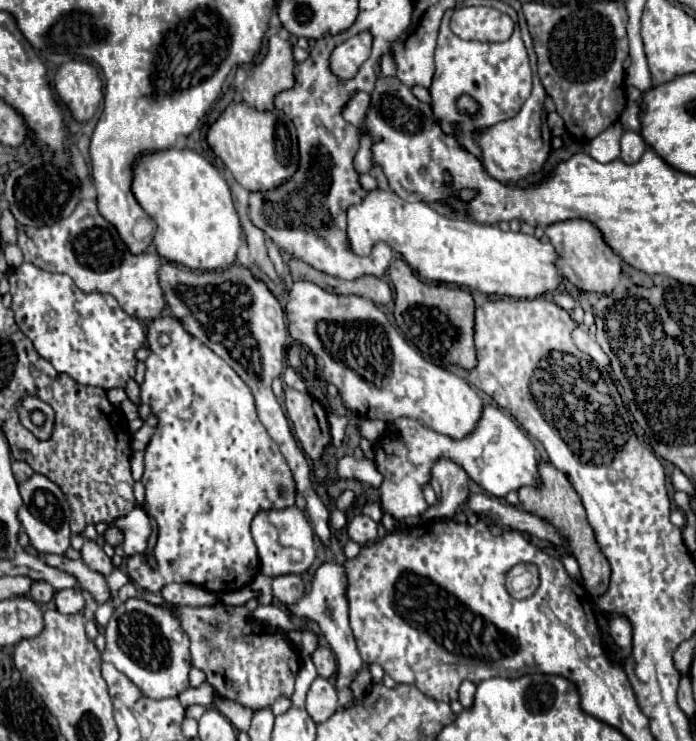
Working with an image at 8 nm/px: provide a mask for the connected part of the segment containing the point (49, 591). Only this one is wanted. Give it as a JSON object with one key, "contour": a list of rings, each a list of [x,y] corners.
{"contour":[[[34,582],[28,596],[32,600],[36,600],[38,604],[48,604],[54,598],[54,588],[50,584],[46,584],[46,582]]]}

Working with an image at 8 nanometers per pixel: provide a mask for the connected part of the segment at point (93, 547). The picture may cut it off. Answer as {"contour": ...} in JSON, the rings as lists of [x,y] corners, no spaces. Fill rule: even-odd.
{"contour":[[[86,540],[86,542],[84,542],[80,554],[82,554],[82,560],[84,560],[84,564],[86,564],[88,568],[92,568],[92,570],[96,570],[96,572],[100,572],[100,574],[104,574],[104,576],[108,576],[108,574],[112,574],[112,572],[116,570],[114,564],[112,564],[112,560],[110,560],[110,558],[106,556],[106,552],[102,550],[102,546],[98,546],[98,544],[92,542],[92,540]]]}

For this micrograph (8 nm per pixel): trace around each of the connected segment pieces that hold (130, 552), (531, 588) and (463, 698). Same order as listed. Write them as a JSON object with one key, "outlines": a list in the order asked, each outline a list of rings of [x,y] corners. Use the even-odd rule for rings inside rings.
{"outlines":[[[[134,508],[130,514],[126,514],[124,518],[118,518],[114,524],[126,536],[122,546],[126,556],[136,556],[146,548],[152,528],[150,528],[150,518],[142,508]]],[[[518,564],[506,576],[506,588],[514,598],[530,598],[538,588],[538,568],[534,564]]],[[[462,682],[460,690],[458,690],[458,700],[464,708],[472,708],[472,700],[474,700],[474,692],[476,692],[476,684],[472,682]]]]}

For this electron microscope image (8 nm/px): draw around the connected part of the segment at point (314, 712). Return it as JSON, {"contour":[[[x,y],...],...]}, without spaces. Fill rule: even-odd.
{"contour":[[[316,678],[308,690],[306,710],[316,724],[328,720],[338,710],[338,694],[336,688],[326,678]]]}

